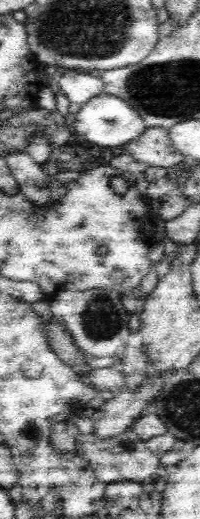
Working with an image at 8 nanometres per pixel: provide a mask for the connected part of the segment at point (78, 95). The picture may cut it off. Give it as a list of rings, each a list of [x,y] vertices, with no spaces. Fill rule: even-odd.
[[[72,70],[62,76],[57,76],[55,87],[61,89],[71,104],[80,107],[104,92],[103,81],[100,78],[86,72]]]

